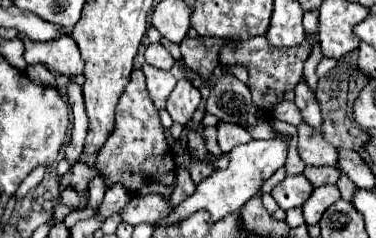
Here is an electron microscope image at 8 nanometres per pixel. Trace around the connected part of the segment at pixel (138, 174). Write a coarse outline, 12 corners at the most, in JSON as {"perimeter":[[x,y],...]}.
{"perimeter":[[145,74],[115,108],[95,168],[107,186],[169,198],[175,162]]}

